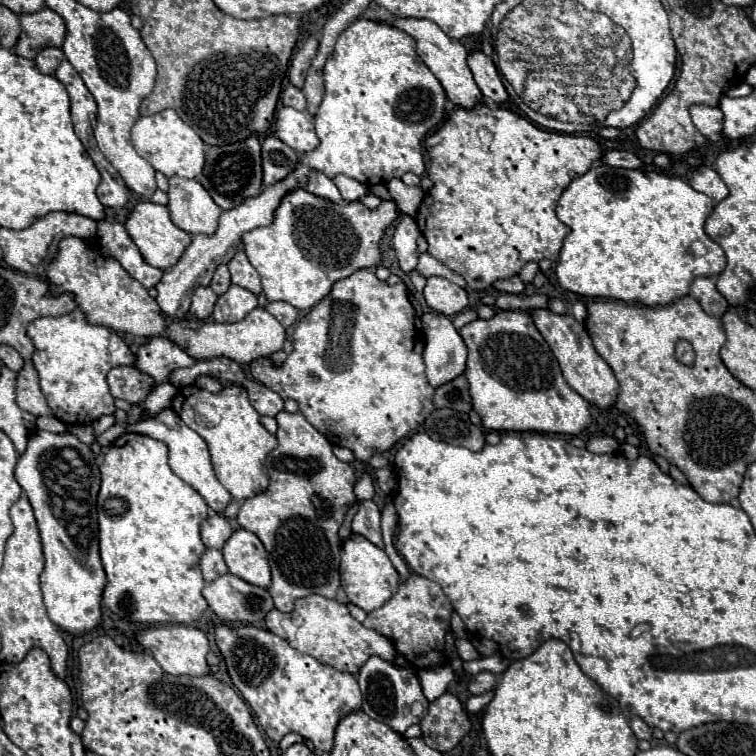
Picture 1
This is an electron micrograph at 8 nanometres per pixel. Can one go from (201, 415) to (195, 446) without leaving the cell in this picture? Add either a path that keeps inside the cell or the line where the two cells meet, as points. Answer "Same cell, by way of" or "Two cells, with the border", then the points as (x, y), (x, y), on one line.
Two cells, with the border (171, 406), (171, 409), (181, 417), (185, 425), (196, 431), (207, 443), (215, 475), (219, 483), (231, 493), (232, 500)

